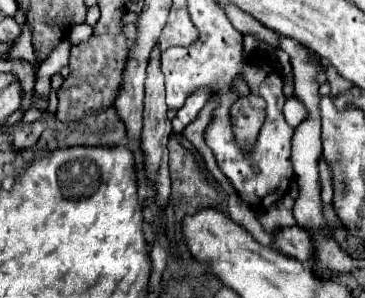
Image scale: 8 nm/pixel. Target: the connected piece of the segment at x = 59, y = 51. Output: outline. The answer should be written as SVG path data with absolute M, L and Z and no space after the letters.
M64 37L64 39L54 47L54 51L46 57L46 61L42 61L42 65L40 65L40 69L38 69L38 75L52 77L52 75L56 75L62 67L66 67L66 65L68 65L70 49L72 49L72 43L70 43L68 37Z

